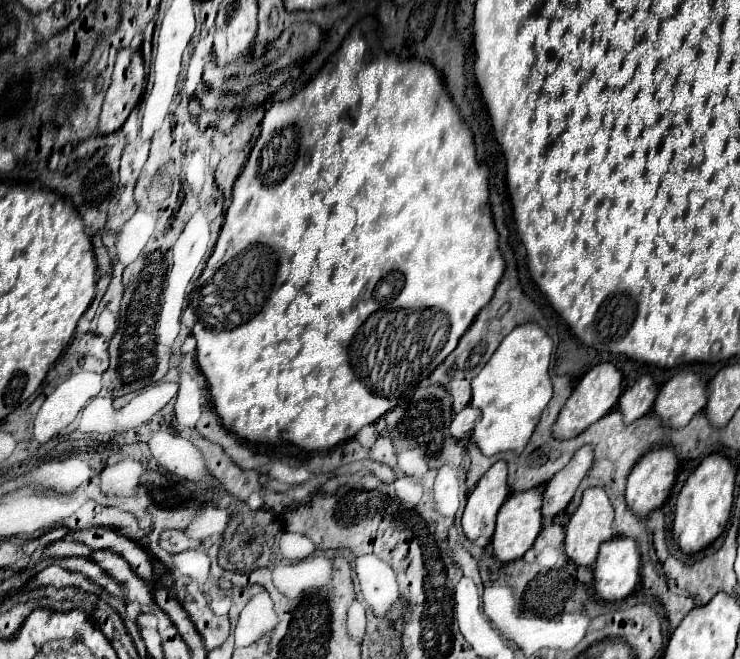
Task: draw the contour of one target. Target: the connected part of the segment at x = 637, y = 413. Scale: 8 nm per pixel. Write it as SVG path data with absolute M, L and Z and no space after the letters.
M643 375L631 389L627 389L621 395L621 401L617 405L619 413L623 415L623 423L631 425L633 421L637 421L645 413L649 413L653 409L657 391L659 389L657 389L657 385L653 383L653 379L649 375Z

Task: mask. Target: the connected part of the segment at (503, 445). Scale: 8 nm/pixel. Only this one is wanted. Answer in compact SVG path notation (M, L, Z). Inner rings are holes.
M535 323L515 327L493 353L489 363L473 379L471 405L483 413L483 419L475 425L473 441L483 455L491 457L501 451L523 453L529 443L539 417L551 401L553 387L549 379L553 341Z

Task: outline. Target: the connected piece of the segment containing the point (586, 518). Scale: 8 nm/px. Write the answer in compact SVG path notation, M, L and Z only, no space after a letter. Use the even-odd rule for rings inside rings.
M589 487L583 491L581 505L565 527L565 553L575 565L591 567L595 563L599 545L613 537L613 513L613 505L603 487Z

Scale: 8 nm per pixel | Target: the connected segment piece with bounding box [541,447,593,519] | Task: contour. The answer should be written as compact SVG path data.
M581 447L575 457L569 461L565 469L561 469L543 491L543 507L541 513L545 519L553 519L557 513L565 511L569 501L573 499L579 483L585 479L593 465L593 449Z

